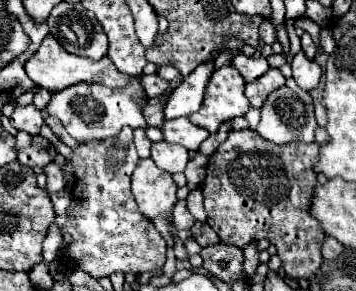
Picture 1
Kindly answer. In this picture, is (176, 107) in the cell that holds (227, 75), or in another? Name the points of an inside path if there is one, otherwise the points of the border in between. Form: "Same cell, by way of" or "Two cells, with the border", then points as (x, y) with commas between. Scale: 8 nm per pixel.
Two cells, with the border (189, 117), (202, 107), (203, 97), (206, 93), (206, 88), (208, 87), (208, 82), (210, 81), (210, 76), (212, 75), (213, 70)

